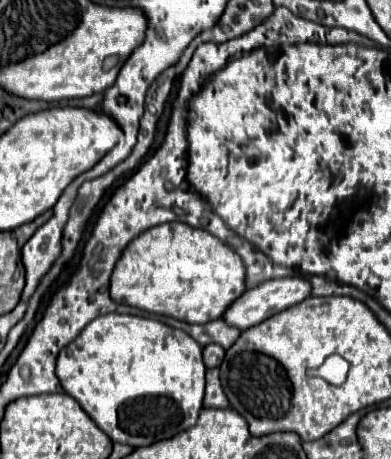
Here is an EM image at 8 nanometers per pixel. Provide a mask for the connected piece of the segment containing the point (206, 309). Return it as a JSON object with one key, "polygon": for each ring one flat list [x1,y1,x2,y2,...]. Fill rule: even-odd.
{"polygon":[[164,223,146,229,130,243,130,247,122,251,118,265,114,267,114,273,110,277,110,297,116,303,122,301,130,307,168,315,186,323,208,323,220,319,226,307,244,293,244,277,246,269,242,259,218,237,210,235,204,229,194,229,186,223]]}

